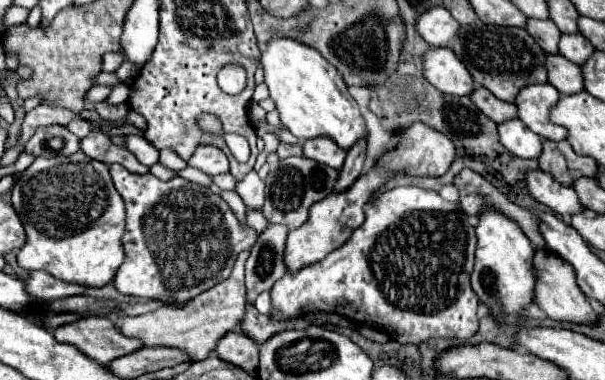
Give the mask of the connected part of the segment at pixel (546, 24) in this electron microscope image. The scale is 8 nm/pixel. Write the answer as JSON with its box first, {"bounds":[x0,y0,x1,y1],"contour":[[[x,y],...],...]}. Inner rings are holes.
{"bounds":[526,19,560,53],"contour":[[[528,19],[526,31],[534,35],[536,43],[542,45],[546,53],[558,53],[558,41],[560,41],[560,29],[556,27],[554,21],[538,21],[538,19]]]}

